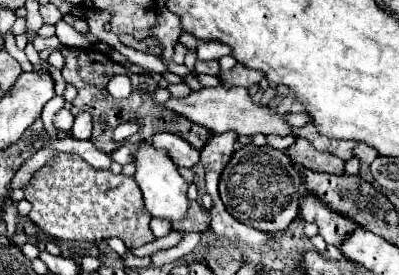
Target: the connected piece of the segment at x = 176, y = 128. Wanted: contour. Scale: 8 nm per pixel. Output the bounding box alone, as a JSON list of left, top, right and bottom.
[60,46,212,154]

